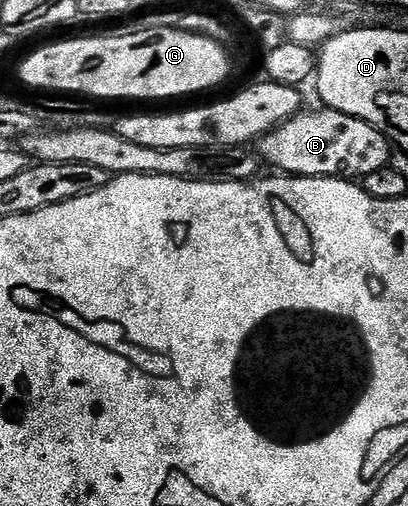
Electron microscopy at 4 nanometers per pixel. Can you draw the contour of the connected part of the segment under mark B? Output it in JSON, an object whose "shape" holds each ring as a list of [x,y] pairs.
{"shape":[[[302,109],[256,143],[260,161],[274,166],[274,171],[298,178],[348,178],[363,180],[371,172],[390,165],[391,143],[382,130],[376,130],[367,120],[347,116],[338,110]]]}

